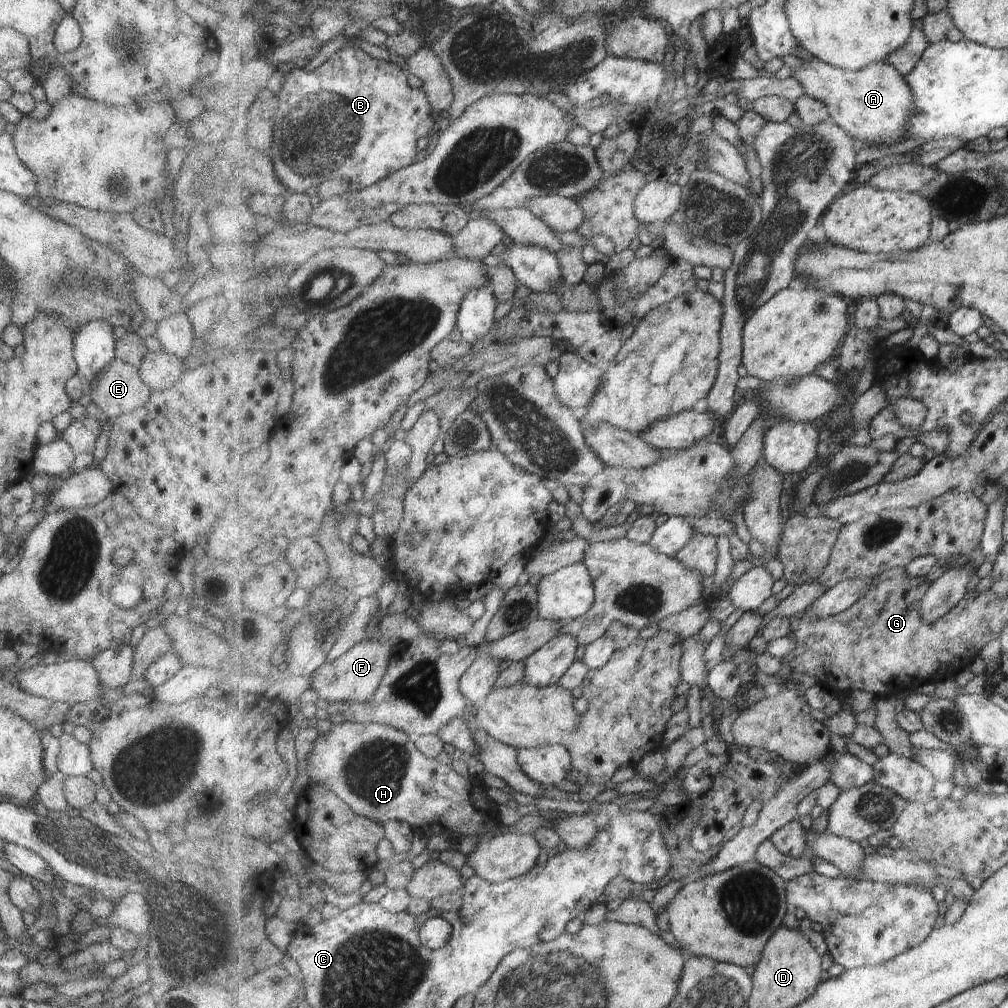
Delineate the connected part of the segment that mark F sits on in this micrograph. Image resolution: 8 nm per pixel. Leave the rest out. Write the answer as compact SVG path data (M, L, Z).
M381 637L379 640L381 641L363 639L334 661L323 663L312 677L309 677L309 688L318 694L319 700L325 699L332 703L368 701L382 683L393 653L392 642L382 640Z

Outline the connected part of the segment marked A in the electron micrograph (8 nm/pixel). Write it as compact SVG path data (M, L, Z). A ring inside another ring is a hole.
M805 55L802 61L802 67L791 70L791 77L801 83L807 94L827 104L833 122L855 139L874 146L881 143L890 145L907 139L904 126L914 117L915 100L904 75L892 64L886 60L875 61L858 71L850 71L817 57L809 59Z

